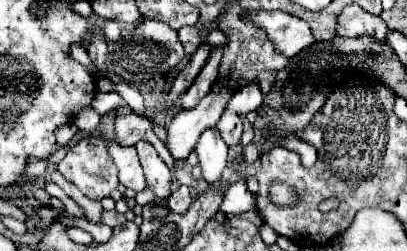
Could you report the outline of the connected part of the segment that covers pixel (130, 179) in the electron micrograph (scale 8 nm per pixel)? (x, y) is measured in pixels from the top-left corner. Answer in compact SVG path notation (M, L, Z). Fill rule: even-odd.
M104 141L110 149L110 155L112 155L114 163L118 165L120 183L128 189L142 191L146 187L146 179L144 179L144 173L142 173L142 165L140 165L136 147L120 147L115 141Z

